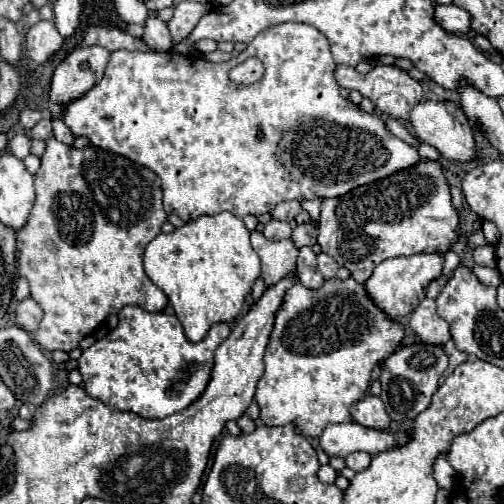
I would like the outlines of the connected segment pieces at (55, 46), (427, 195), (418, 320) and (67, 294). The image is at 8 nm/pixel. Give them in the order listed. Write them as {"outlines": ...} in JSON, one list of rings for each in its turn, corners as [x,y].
{"outlines":[[[[39,20],[27,30],[25,36],[25,46],[27,46],[27,56],[43,64],[51,54],[55,54],[63,44],[63,38],[59,36],[55,24],[51,20]]],[[[423,158],[417,164],[399,170],[387,178],[381,178],[377,182],[359,186],[351,190],[345,196],[339,198],[325,198],[321,204],[321,216],[319,216],[319,246],[325,254],[333,256],[341,266],[347,264],[347,270],[351,276],[363,284],[373,268],[395,256],[411,256],[411,254],[445,254],[453,242],[459,240],[459,212],[451,204],[451,192],[447,178],[443,174],[443,166],[437,160]]],[[[425,298],[411,312],[411,324],[409,326],[427,344],[439,344],[439,346],[443,346],[447,340],[451,340],[447,322],[437,316],[437,312],[435,312],[435,300],[431,300],[431,298]]],[[[53,136],[45,142],[47,148],[41,156],[41,168],[35,174],[37,200],[25,226],[17,232],[17,272],[27,278],[31,298],[43,308],[43,320],[33,338],[49,352],[71,352],[107,316],[117,314],[123,306],[133,304],[147,312],[159,312],[167,306],[167,296],[143,270],[143,250],[161,234],[167,214],[161,202],[161,180],[153,170],[97,146],[77,150]]]]}

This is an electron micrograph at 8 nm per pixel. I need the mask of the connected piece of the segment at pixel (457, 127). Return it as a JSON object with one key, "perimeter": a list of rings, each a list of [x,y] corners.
{"perimeter":[[[445,100],[445,102],[419,102],[411,110],[411,124],[417,132],[417,136],[435,146],[447,160],[453,162],[471,162],[477,160],[477,144],[473,138],[473,128],[469,126],[465,114],[457,108],[455,102]]]}

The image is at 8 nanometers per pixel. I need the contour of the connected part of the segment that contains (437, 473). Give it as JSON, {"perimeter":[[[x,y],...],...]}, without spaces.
{"perimeter":[[[439,454],[435,458],[435,462],[433,462],[433,478],[439,484],[439,488],[453,490],[453,486],[455,486],[455,470],[447,462],[445,454]]]}

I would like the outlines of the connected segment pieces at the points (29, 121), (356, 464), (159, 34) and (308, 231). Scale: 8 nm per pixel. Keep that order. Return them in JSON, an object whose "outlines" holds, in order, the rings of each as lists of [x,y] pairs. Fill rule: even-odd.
{"outlines":[[[[21,110],[21,114],[19,114],[19,122],[25,130],[31,130],[39,120],[41,120],[39,110]]],[[[353,452],[353,454],[349,454],[349,456],[345,458],[345,462],[347,462],[347,466],[349,466],[351,470],[361,472],[361,470],[369,468],[369,464],[371,464],[371,456],[369,456],[367,452]]],[[[151,22],[151,26],[147,28],[147,46],[151,50],[171,50],[171,36],[163,22]]],[[[305,222],[305,224],[299,224],[295,230],[293,230],[293,236],[291,240],[295,242],[297,248],[303,248],[303,246],[313,246],[317,242],[317,230],[311,222]]]]}

